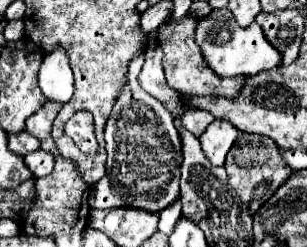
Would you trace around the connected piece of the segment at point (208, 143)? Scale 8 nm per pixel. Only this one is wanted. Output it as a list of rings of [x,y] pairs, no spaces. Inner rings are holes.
[[[213,120],[205,134],[201,134],[199,142],[201,142],[201,148],[205,152],[205,156],[209,158],[209,162],[213,166],[223,166],[225,162],[225,156],[229,152],[229,148],[233,146],[233,142],[237,140],[239,136],[239,130],[229,122],[229,120]]]

